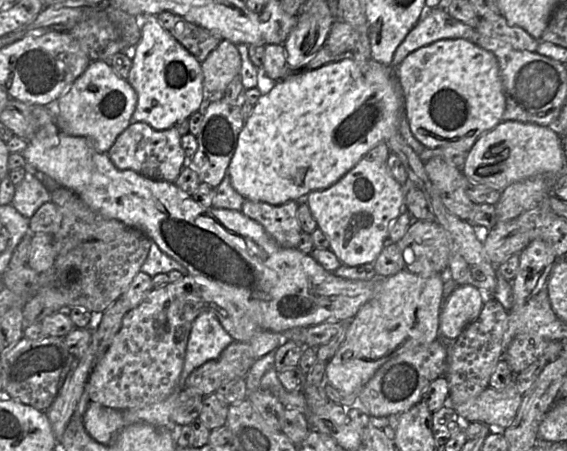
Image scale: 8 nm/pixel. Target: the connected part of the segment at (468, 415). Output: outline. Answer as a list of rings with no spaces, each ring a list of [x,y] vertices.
[[[513,380],[502,390],[489,386],[477,397],[460,405],[454,406],[449,396],[444,406],[455,409],[468,422],[479,421],[490,426],[491,433],[503,433],[513,422],[522,399],[523,395],[519,393]]]

